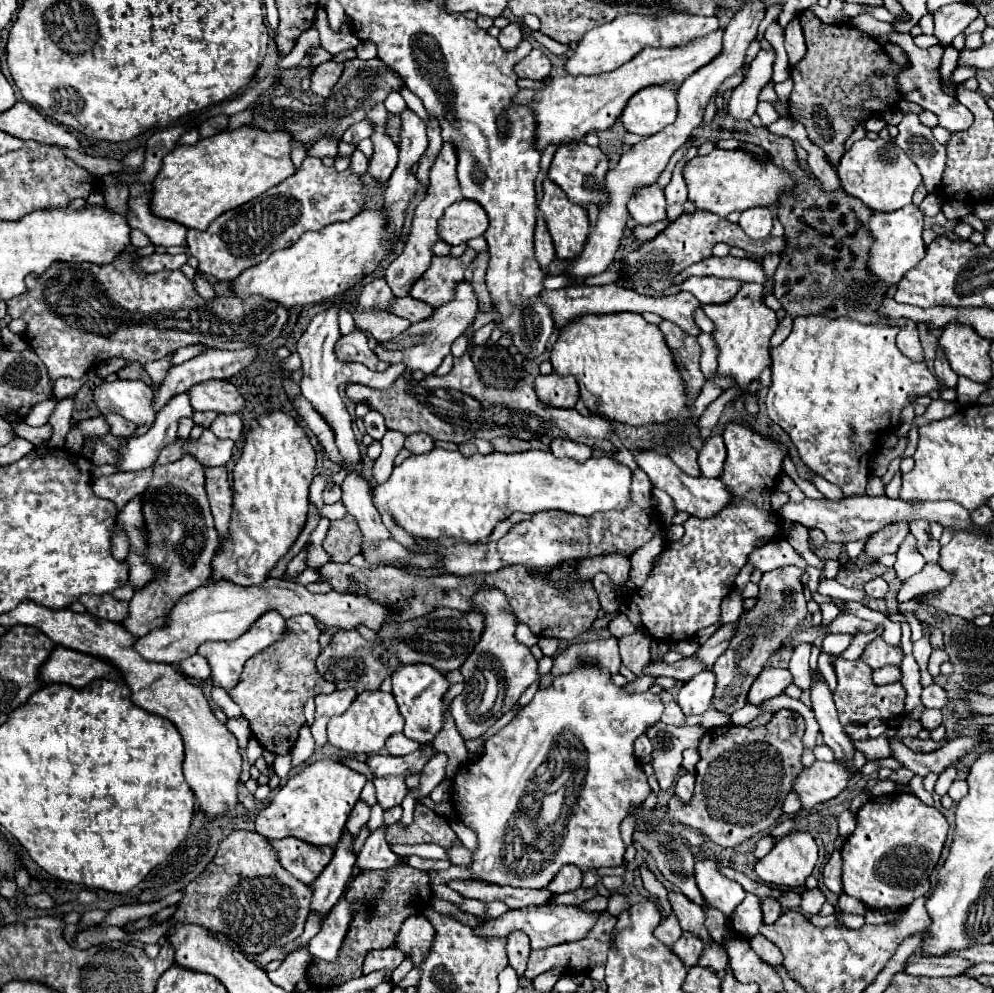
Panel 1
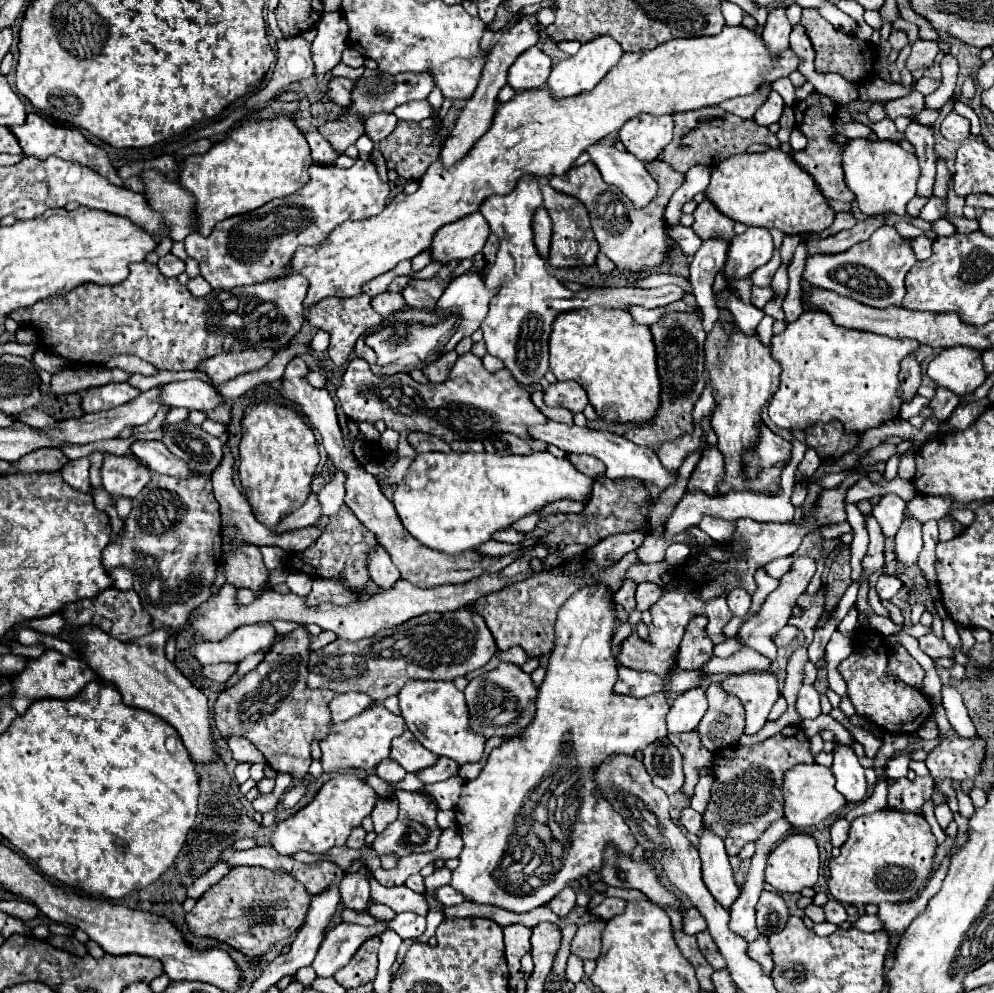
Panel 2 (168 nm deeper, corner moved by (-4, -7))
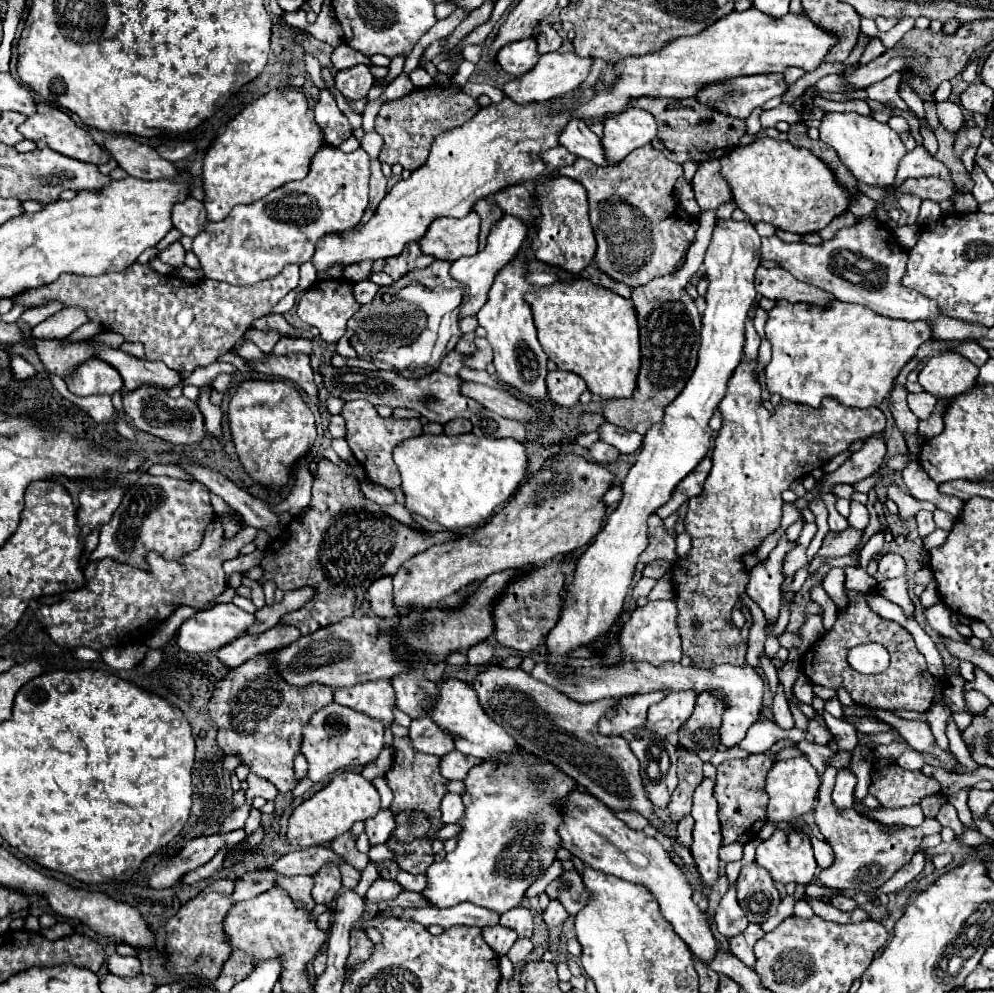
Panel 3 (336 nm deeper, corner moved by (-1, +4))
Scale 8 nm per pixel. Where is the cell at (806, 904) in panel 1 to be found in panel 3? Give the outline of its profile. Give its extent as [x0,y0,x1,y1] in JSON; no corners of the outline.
[832,895,858,911]

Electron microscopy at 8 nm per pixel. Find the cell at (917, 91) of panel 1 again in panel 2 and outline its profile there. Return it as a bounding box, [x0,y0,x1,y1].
[939,112,971,142]

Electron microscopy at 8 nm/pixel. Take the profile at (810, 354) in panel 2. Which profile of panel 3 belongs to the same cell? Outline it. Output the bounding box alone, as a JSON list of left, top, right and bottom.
[764,299,932,407]

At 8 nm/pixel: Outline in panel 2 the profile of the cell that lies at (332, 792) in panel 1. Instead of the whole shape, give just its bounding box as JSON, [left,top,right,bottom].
[271,774,375,854]

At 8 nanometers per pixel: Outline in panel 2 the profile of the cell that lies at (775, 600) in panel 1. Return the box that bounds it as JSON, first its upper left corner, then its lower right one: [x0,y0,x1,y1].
[697,682,745,752]

